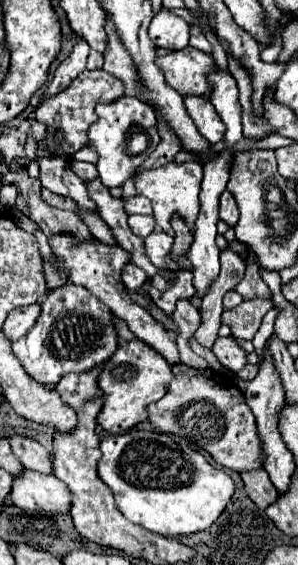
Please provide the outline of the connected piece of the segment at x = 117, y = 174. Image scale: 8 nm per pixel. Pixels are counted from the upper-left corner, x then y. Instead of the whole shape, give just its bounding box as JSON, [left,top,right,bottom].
[88,97,160,187]

